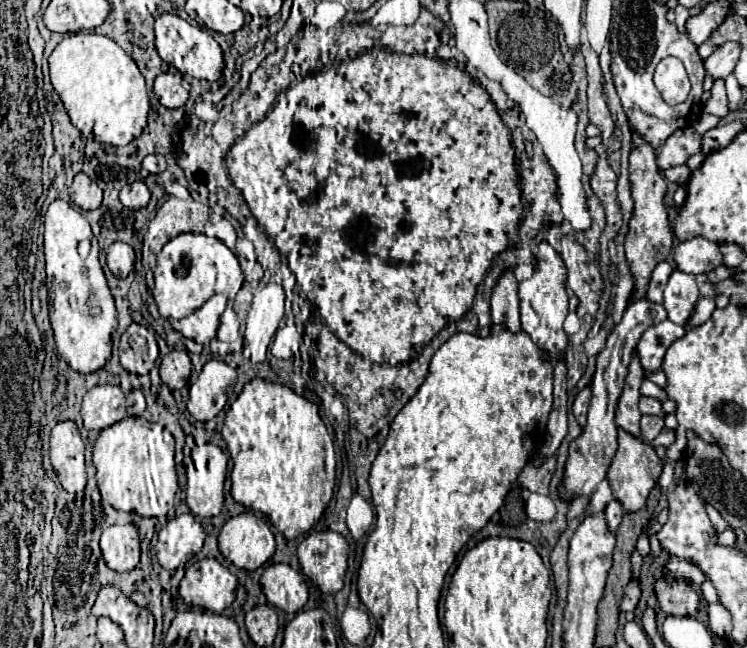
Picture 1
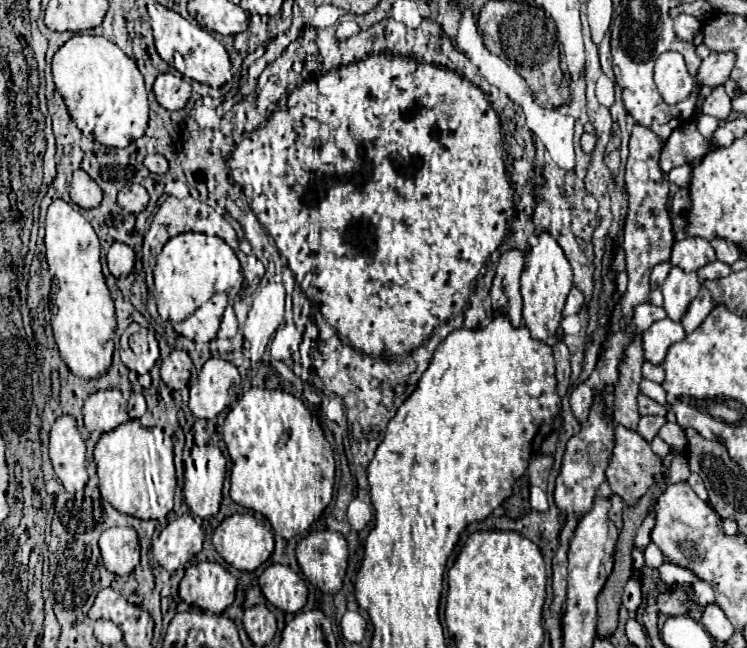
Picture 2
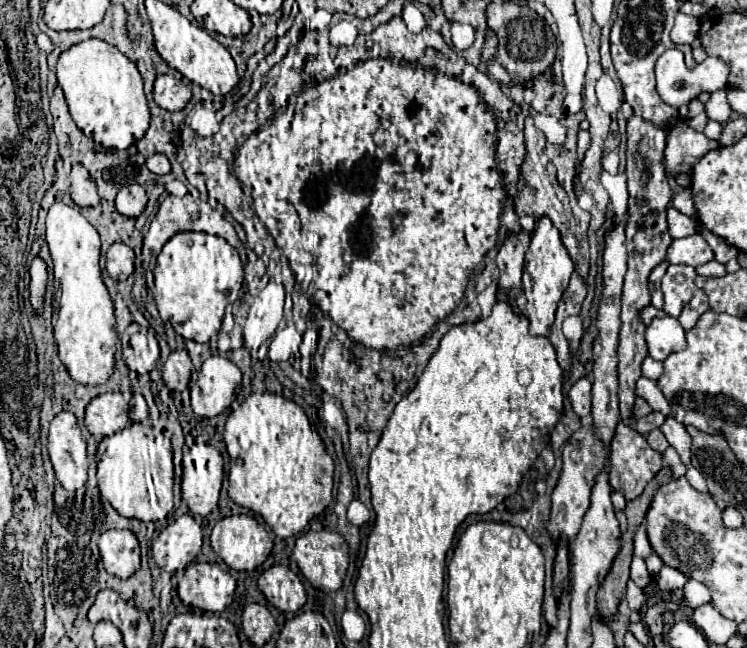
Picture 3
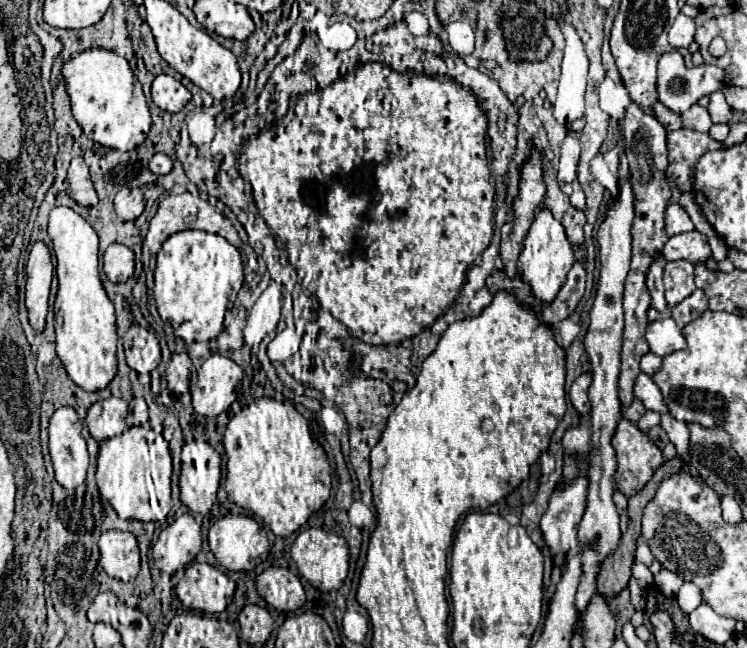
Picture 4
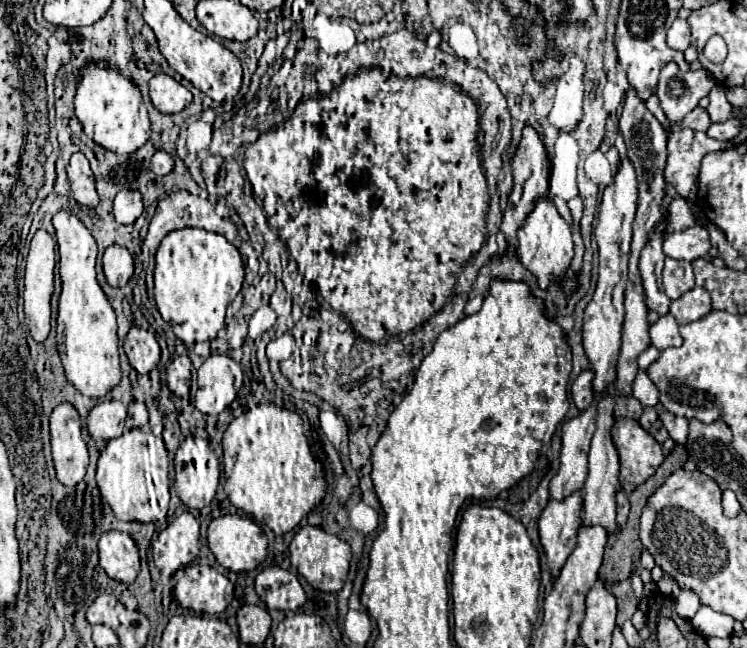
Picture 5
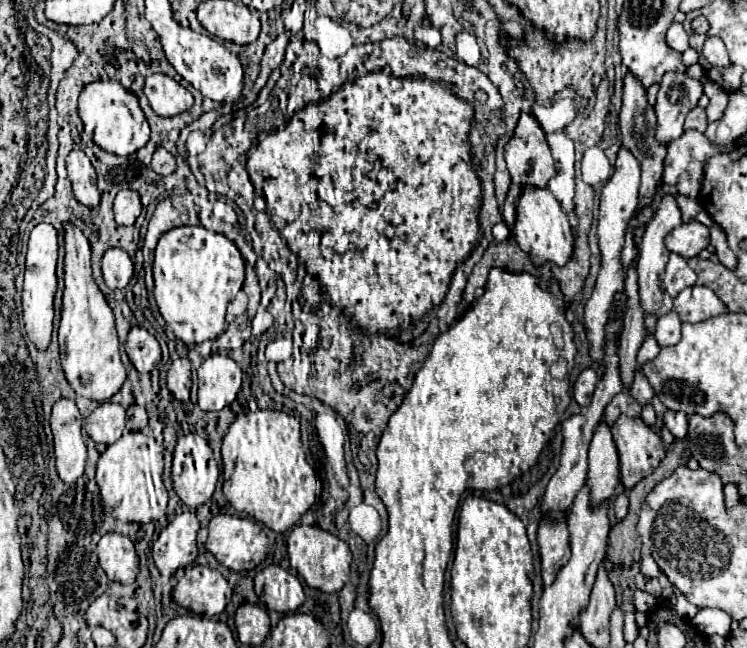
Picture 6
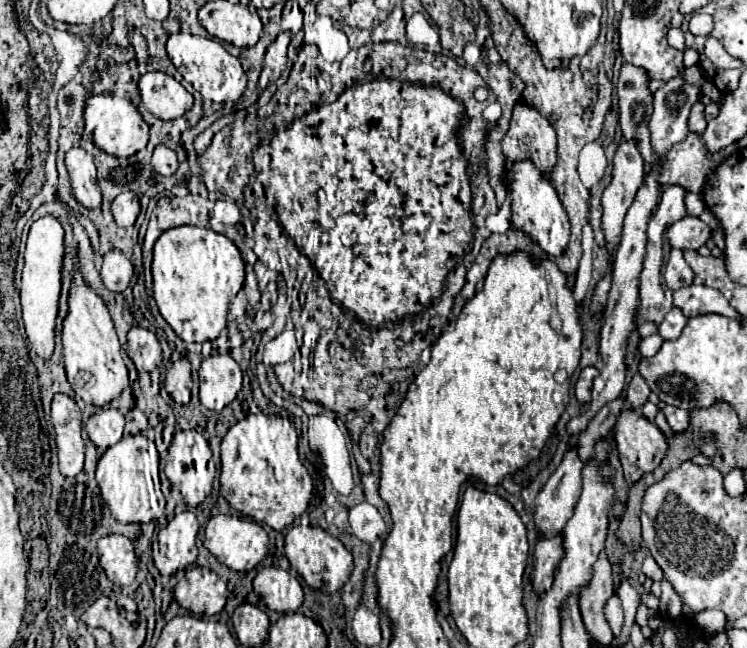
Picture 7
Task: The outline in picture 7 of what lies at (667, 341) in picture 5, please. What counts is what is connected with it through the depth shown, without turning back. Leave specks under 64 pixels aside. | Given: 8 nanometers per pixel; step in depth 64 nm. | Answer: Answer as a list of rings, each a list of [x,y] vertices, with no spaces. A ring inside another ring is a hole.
[[[672,308],[666,314],[666,318],[662,320],[662,324],[658,326],[658,334],[662,336],[662,340],[676,340],[686,322],[688,322],[688,318],[678,308]]]

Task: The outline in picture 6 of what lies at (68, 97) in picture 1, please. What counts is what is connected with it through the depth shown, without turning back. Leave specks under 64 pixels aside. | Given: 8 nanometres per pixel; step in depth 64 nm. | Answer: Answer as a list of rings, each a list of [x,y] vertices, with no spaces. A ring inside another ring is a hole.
[[[96,80],[86,84],[78,98],[78,114],[84,126],[94,126],[94,142],[106,152],[128,156],[150,140],[150,126],[140,108],[138,96],[116,80]]]

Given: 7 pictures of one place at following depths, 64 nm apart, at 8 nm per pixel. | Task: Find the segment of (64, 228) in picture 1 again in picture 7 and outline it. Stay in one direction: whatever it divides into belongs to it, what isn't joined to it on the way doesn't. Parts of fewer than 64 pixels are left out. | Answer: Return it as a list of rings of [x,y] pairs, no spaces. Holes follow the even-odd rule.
[[[80,268],[72,272],[72,286],[68,296],[68,314],[62,324],[62,356],[70,386],[88,404],[104,406],[120,396],[128,386],[128,370],[122,362],[120,342],[114,330],[114,322],[104,300],[90,288]]]

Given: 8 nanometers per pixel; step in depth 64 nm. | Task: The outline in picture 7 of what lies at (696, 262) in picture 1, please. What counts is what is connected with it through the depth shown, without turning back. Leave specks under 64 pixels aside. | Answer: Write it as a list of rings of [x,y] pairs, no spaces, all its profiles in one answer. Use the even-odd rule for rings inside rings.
[[[684,216],[678,220],[670,230],[668,230],[668,242],[672,248],[678,248],[682,252],[686,250],[698,250],[710,240],[710,226],[704,224],[700,218],[694,216]]]

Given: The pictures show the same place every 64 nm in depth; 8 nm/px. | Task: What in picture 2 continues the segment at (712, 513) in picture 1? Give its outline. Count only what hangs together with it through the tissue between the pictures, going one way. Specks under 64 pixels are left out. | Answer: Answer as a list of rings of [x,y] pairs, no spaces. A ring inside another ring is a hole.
[[[691,473],[687,482],[699,498],[704,501],[708,501],[708,492],[702,478],[700,478],[698,474]]]

